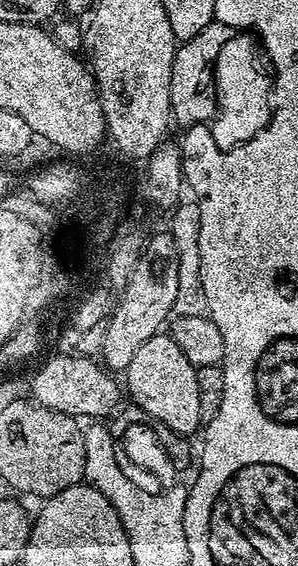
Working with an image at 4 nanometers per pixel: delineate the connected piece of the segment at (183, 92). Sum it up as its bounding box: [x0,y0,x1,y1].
[169,22,237,129]

